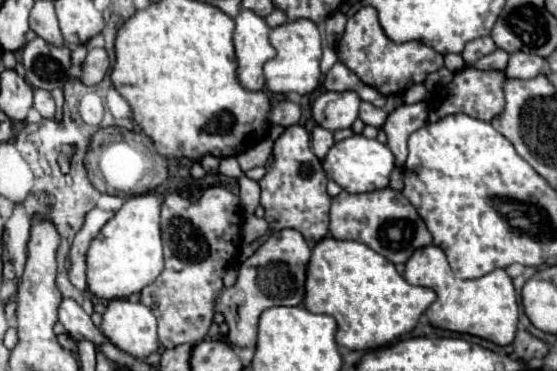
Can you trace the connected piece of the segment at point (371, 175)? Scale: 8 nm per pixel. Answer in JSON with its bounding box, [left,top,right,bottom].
[321,134,395,194]

